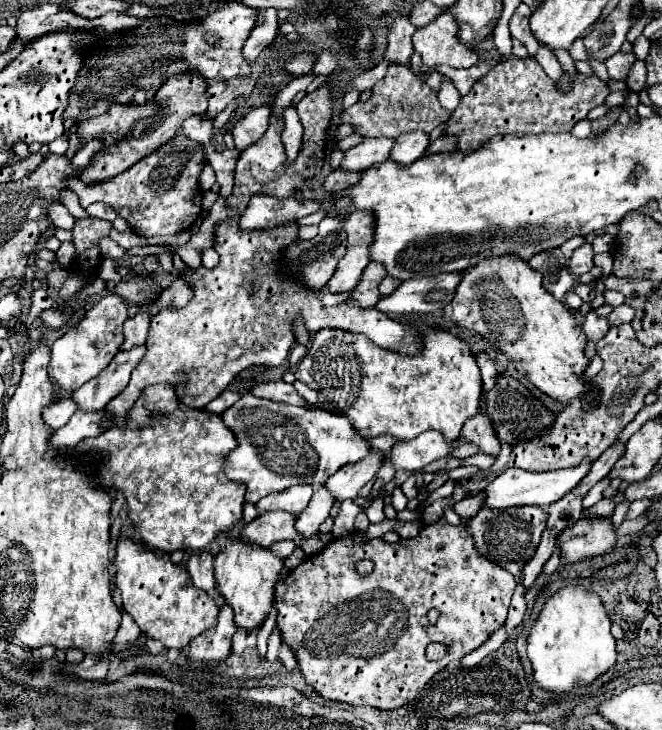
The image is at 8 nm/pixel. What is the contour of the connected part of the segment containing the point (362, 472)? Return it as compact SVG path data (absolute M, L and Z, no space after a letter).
M379 452L367 454L367 458L339 468L325 482L325 486L335 494L337 502L343 502L347 498L357 498L357 492L377 474L381 462L383 462L383 456Z

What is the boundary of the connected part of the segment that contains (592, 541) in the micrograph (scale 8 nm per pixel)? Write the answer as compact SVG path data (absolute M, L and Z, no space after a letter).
M583 522L561 532L557 548L567 562L579 562L593 556L603 556L615 548L613 522Z

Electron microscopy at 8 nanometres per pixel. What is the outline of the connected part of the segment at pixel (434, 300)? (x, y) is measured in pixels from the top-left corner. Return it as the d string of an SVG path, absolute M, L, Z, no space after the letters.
M437 274L431 278L405 280L391 296L381 296L377 308L381 312L433 312L447 306L455 296L459 274Z

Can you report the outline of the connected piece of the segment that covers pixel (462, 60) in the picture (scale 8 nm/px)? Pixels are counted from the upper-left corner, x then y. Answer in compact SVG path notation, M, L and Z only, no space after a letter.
M447 10L437 20L413 34L413 46L421 54L427 68L435 68L439 64L449 64L453 68L471 68L477 64L479 54L469 46L461 46L457 32L459 24Z

